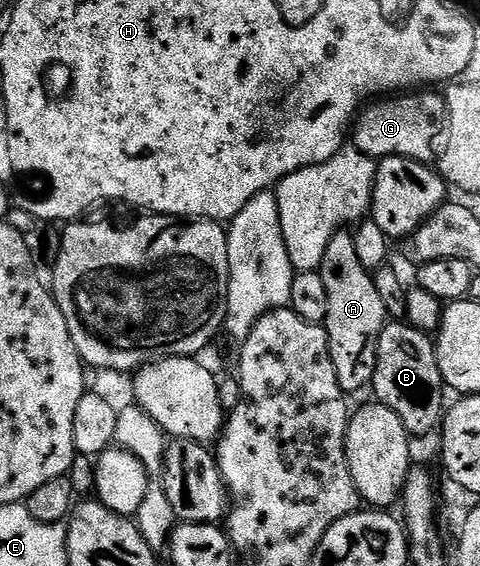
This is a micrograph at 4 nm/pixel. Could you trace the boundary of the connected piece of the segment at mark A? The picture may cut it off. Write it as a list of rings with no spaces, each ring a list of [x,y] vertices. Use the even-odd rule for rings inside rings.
[[[340,230],[328,242],[317,272],[324,278],[324,291],[328,294],[328,312],[324,327],[328,334],[332,366],[336,366],[336,378],[343,393],[358,392],[374,379],[374,363],[378,357],[378,339],[388,323],[384,301],[376,291],[371,269],[360,266],[360,254],[356,254],[356,244],[349,231]]]

